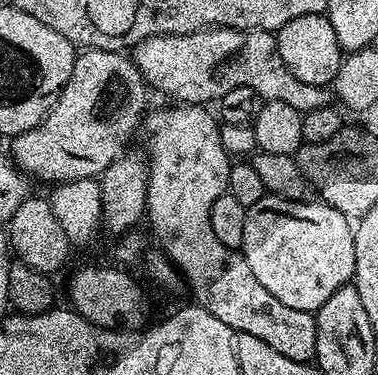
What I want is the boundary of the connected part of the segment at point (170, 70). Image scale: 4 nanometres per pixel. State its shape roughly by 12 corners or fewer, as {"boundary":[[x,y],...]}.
{"boundary":[[208,26],[133,59],[152,89],[210,105],[249,86],[308,112],[331,104],[281,62],[275,36]]}

